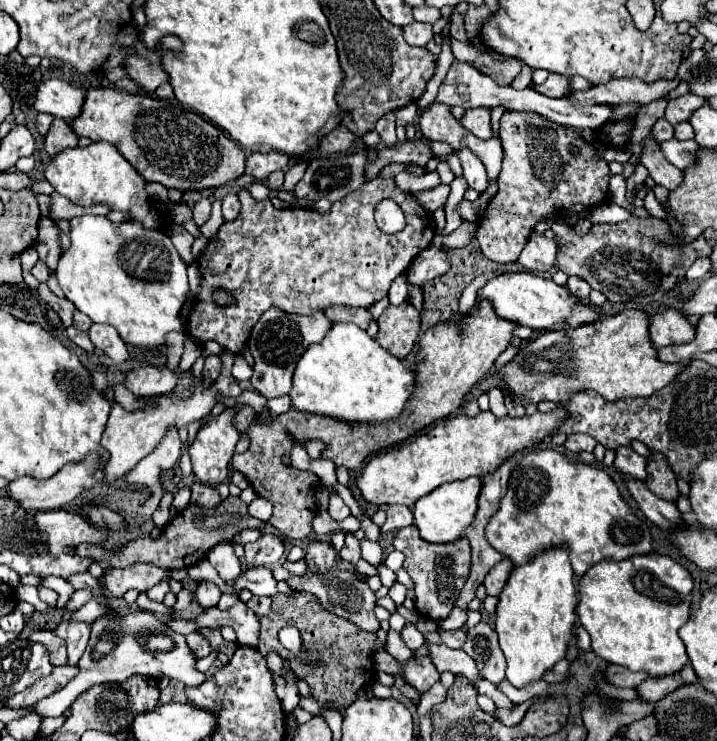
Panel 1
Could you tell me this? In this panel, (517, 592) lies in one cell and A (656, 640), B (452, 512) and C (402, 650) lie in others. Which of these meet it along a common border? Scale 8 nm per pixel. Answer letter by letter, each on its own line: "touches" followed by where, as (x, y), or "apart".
A: touches (576, 601)
B: apart
C: apart

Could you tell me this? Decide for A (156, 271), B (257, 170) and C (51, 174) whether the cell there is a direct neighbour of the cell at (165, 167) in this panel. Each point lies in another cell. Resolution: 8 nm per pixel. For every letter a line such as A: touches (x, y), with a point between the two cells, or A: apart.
A: apart
B: touches (244, 164)
C: touches (124, 157)

